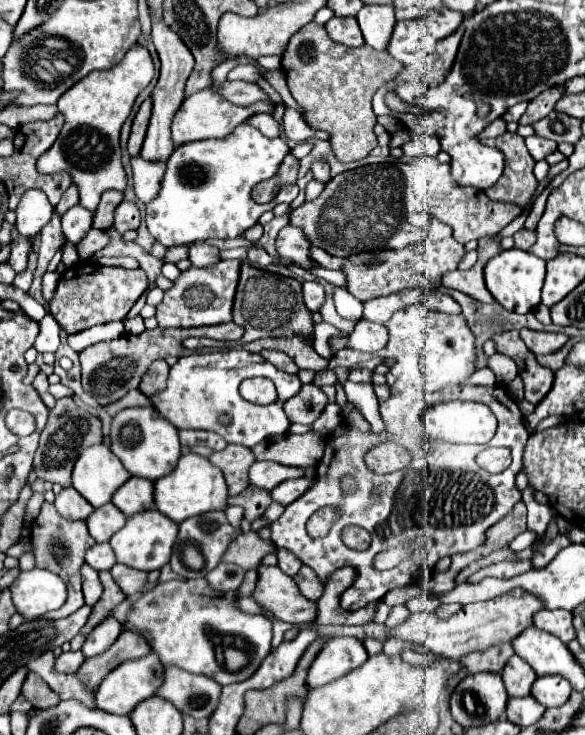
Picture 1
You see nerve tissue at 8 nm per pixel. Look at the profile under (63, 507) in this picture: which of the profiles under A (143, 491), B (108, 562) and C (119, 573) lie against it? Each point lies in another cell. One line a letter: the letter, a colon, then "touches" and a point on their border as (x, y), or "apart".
A: apart
B: apart
C: apart

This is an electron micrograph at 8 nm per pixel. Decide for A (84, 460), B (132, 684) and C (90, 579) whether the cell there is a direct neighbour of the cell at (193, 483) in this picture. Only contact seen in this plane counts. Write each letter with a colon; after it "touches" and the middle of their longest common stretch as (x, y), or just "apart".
A: apart
B: apart
C: apart

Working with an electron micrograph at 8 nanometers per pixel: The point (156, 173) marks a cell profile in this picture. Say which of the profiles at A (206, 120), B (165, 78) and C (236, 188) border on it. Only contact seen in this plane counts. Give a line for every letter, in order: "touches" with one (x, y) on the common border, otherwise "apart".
A: apart
B: touches (151, 160)
C: touches (160, 184)

